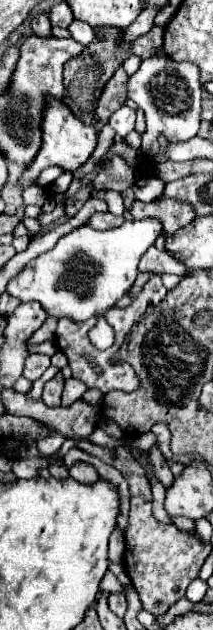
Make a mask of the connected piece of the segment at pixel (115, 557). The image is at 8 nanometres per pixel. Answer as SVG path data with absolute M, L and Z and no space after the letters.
M115 529L109 539L109 559L113 563L123 563L123 555L125 555L125 541L123 541L121 531Z

